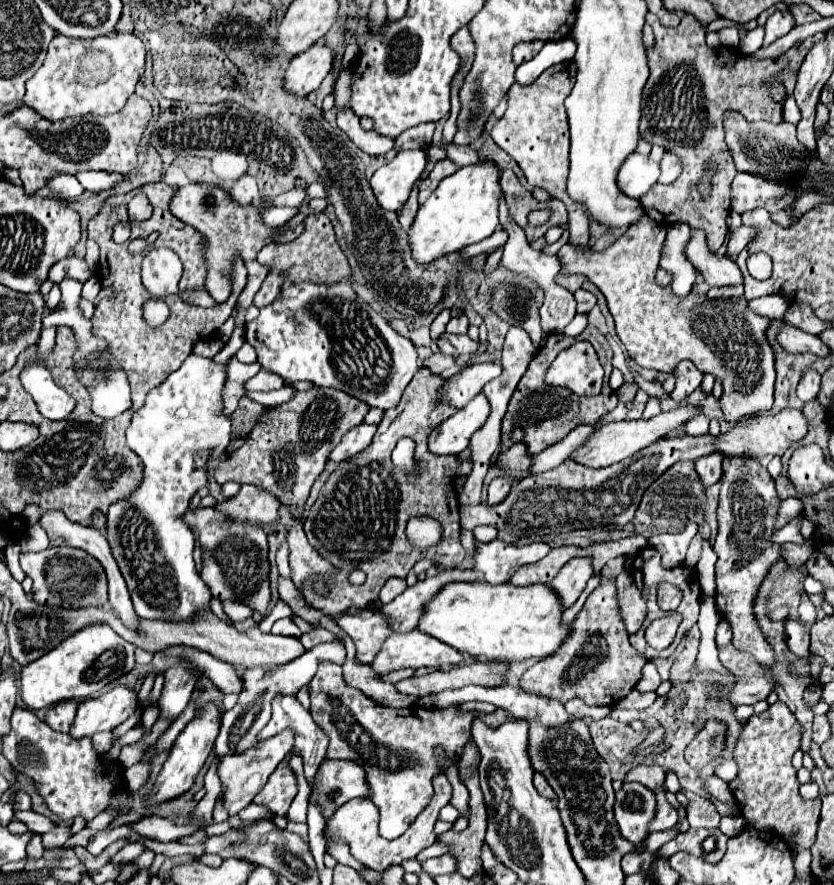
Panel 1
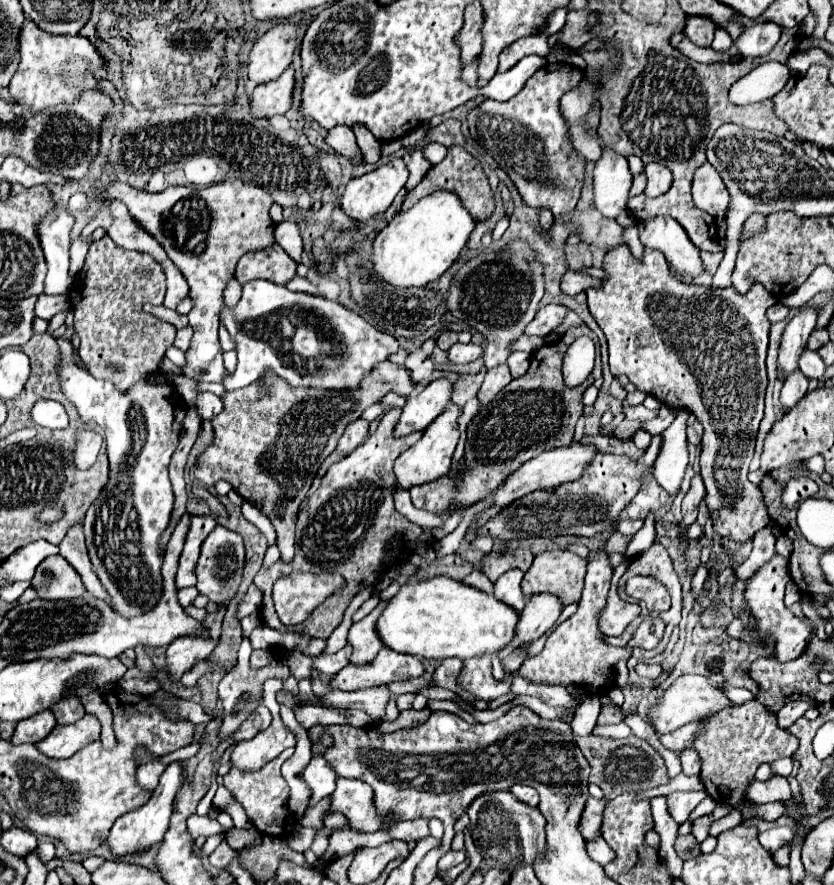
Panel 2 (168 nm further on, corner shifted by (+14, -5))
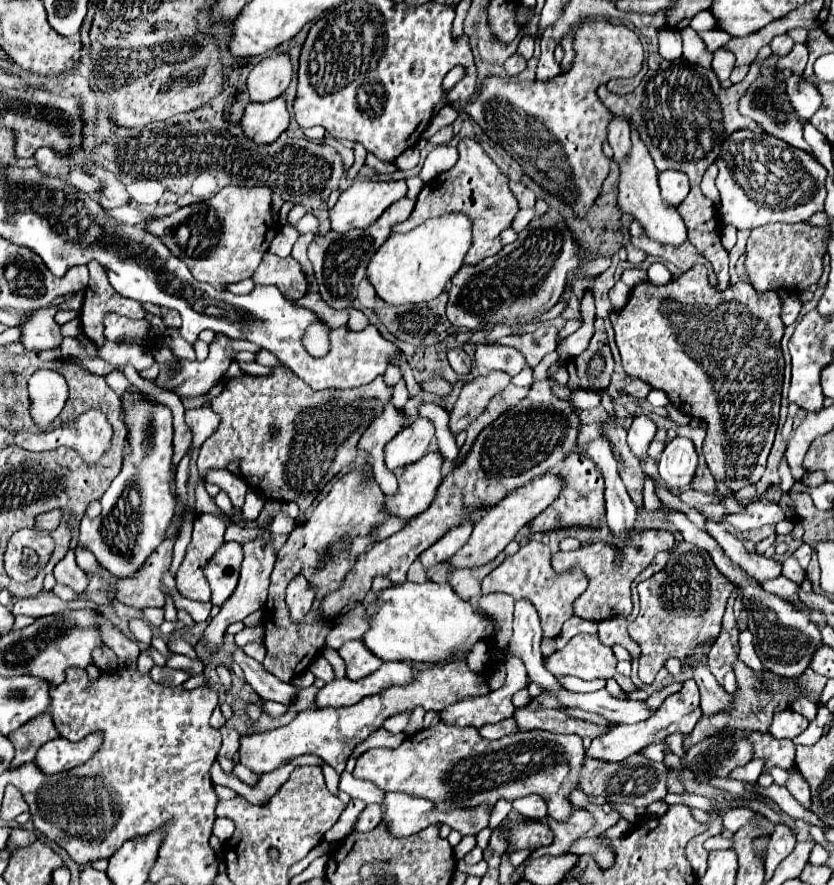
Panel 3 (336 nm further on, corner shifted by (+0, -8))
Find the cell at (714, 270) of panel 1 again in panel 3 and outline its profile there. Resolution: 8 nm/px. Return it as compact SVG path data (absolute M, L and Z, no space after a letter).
M632 131L632 151L630 151L630 159L626 163L622 163L622 175L620 175L620 193L618 193L618 205L624 213L634 215L634 219L638 219L646 231L646 235L662 245L672 245L672 247L680 247L682 243L688 241L688 229L684 219L676 213L676 207L666 205L660 197L660 187L658 187L658 171L654 167L654 161L650 157L650 153L646 151L646 145L638 139L638 135L634 135Z

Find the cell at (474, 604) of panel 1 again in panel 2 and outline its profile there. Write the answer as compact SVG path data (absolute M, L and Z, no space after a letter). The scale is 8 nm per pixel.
M430 578L422 582L406 582L390 598L388 606L376 620L376 632L386 648L412 654L418 658L460 658L468 660L484 652L504 648L518 624L518 614L494 596L470 588L452 578Z

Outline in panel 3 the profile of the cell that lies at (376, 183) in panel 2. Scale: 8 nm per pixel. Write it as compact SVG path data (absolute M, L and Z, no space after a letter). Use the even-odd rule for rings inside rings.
M354 181L330 211L332 231L346 233L372 225L392 203L406 197L406 181ZM386 183L386 185L372 185Z

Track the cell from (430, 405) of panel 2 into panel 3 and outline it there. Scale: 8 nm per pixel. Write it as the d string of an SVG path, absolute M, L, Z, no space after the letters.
M418 417L412 425L402 429L384 449L386 453L386 467L390 471L396 471L400 467L406 467L408 463L414 463L420 459L434 437L434 423L426 417Z

